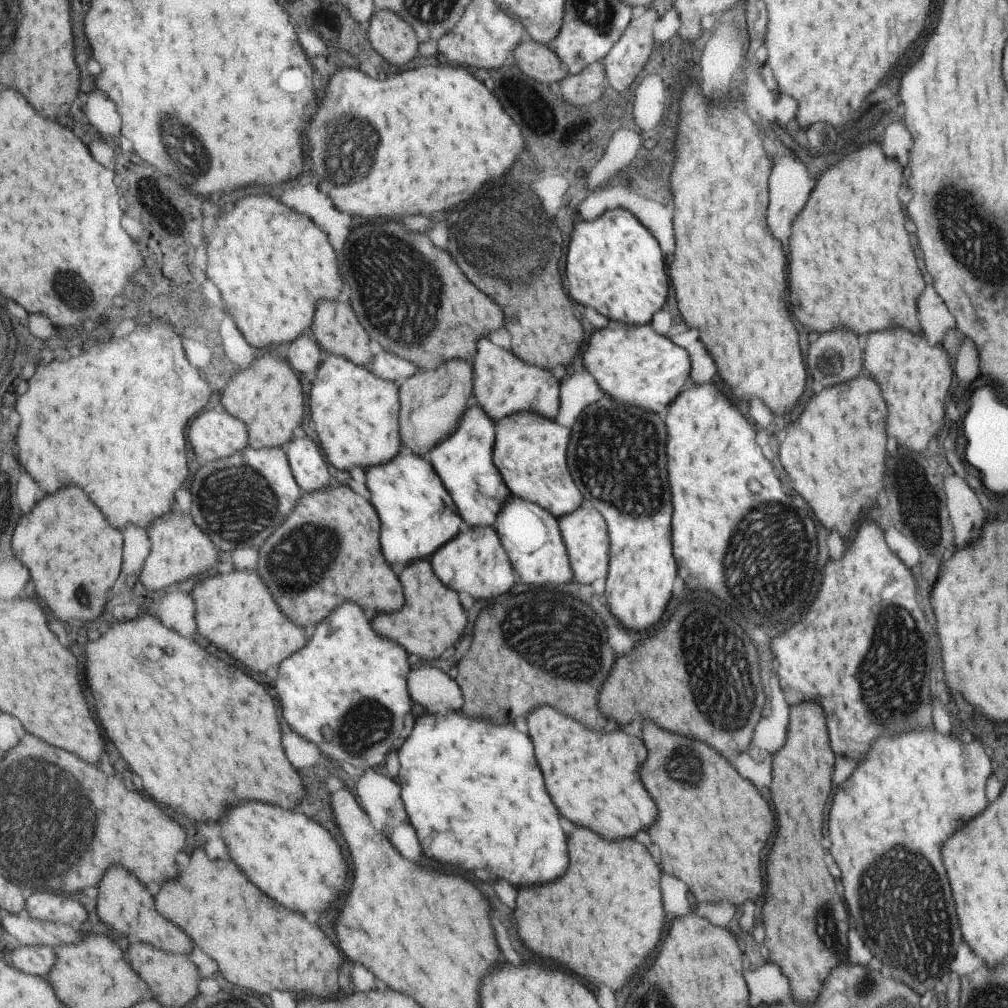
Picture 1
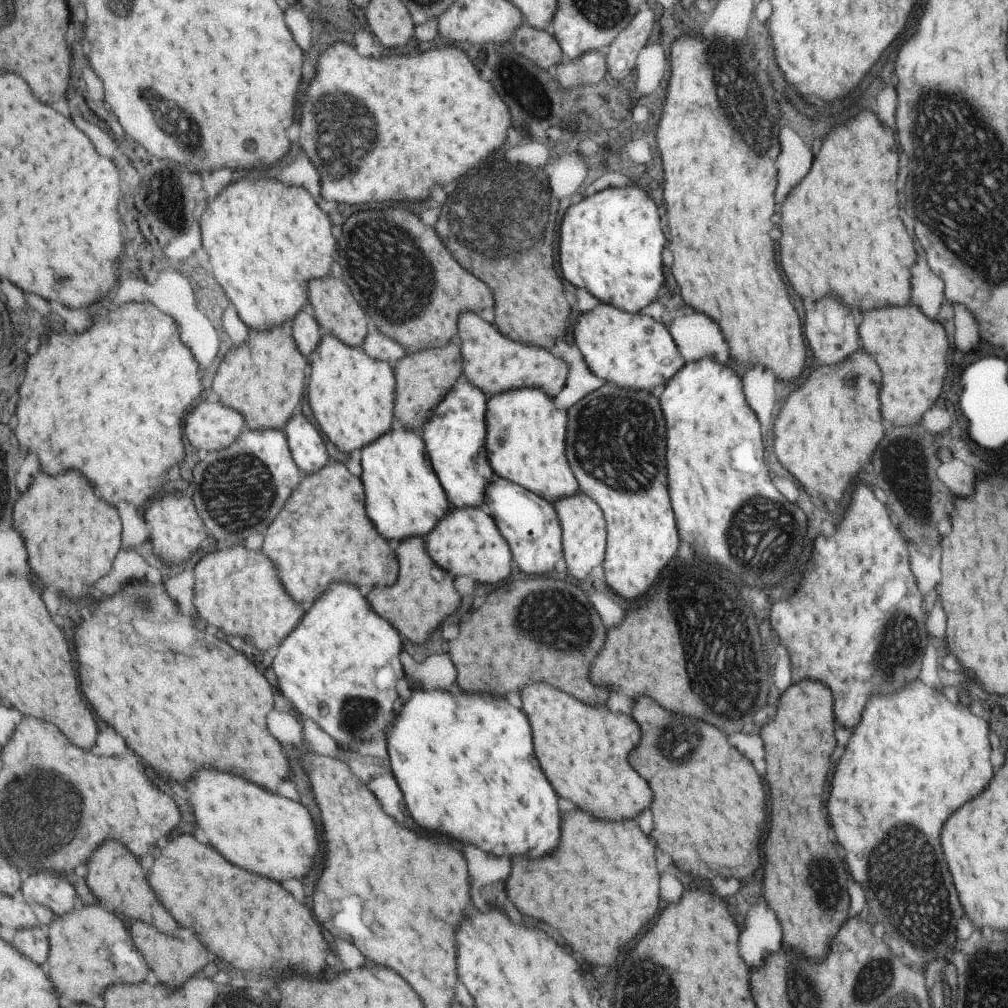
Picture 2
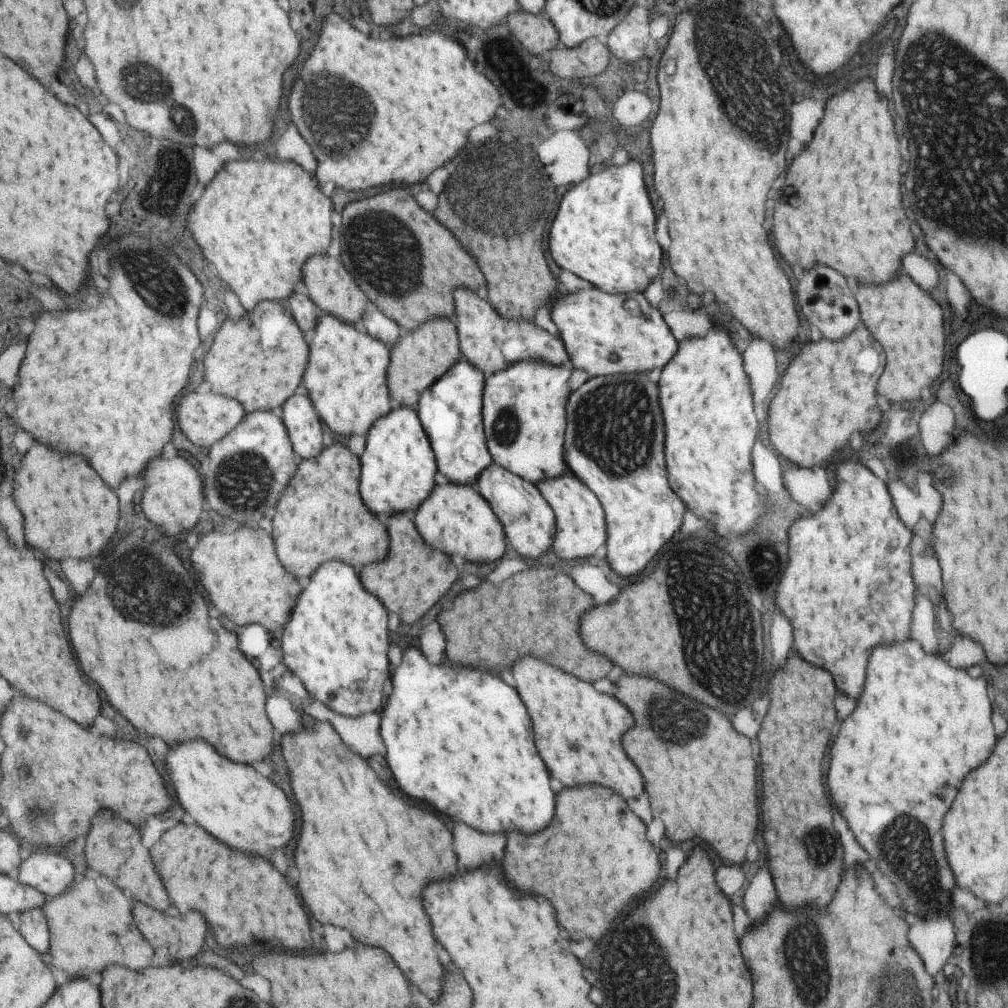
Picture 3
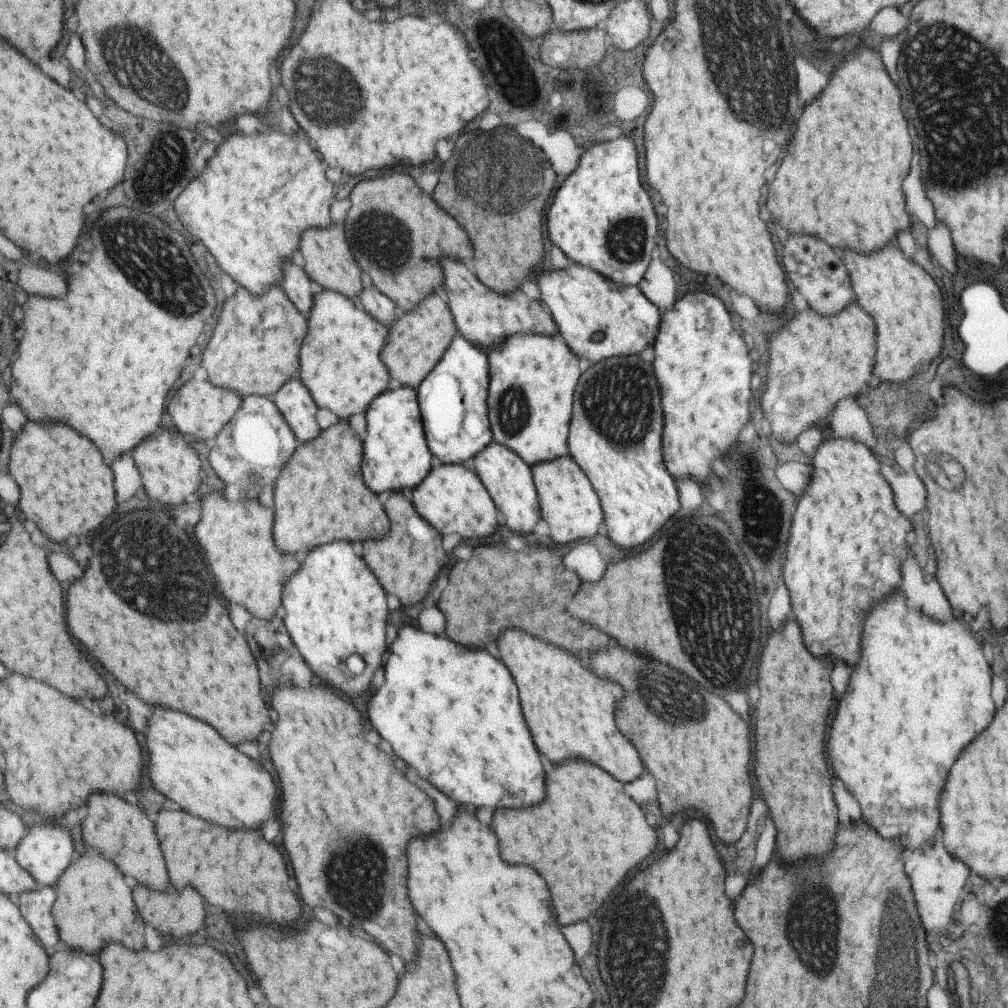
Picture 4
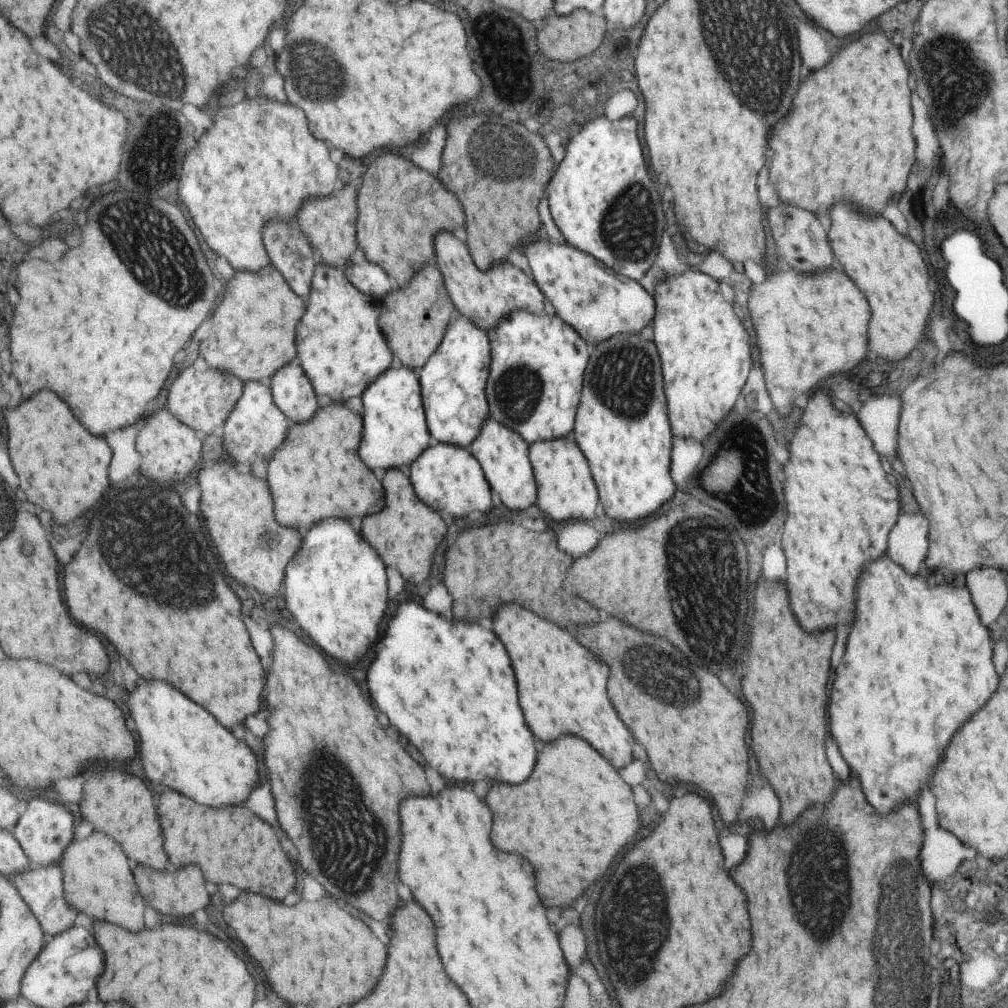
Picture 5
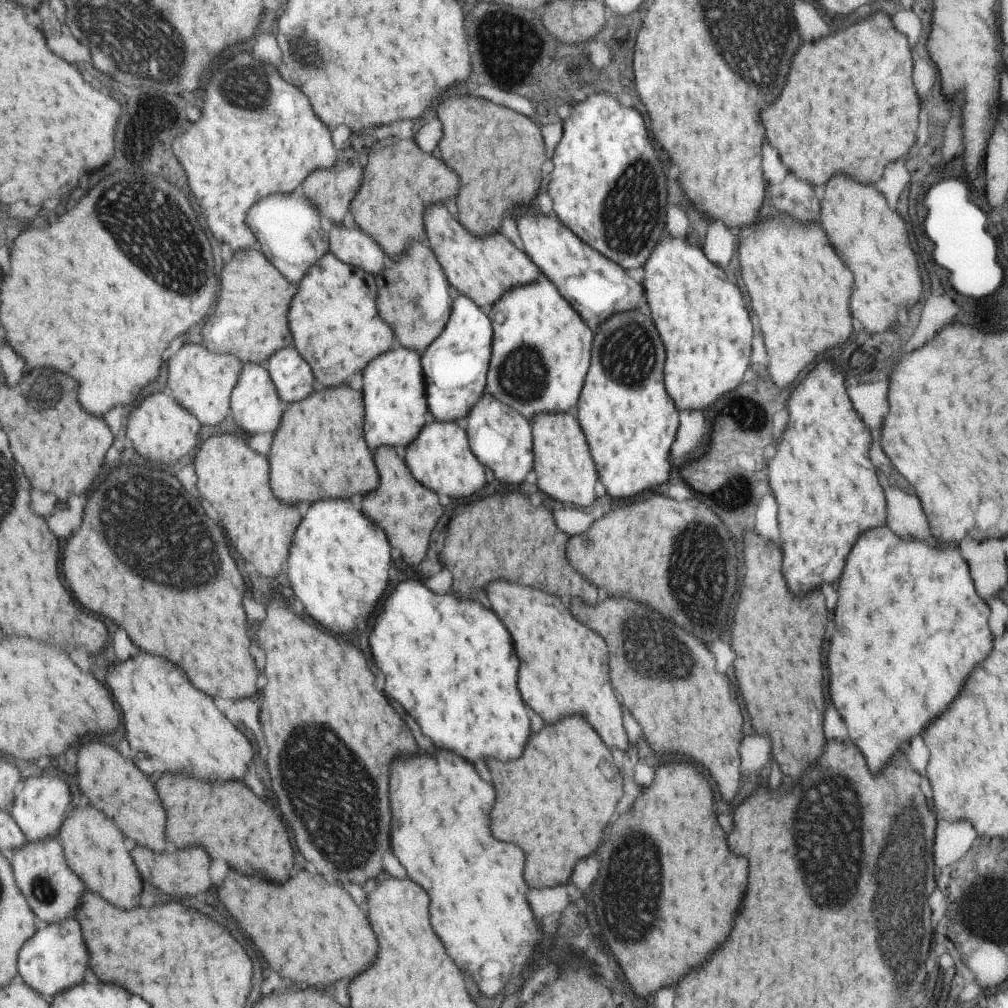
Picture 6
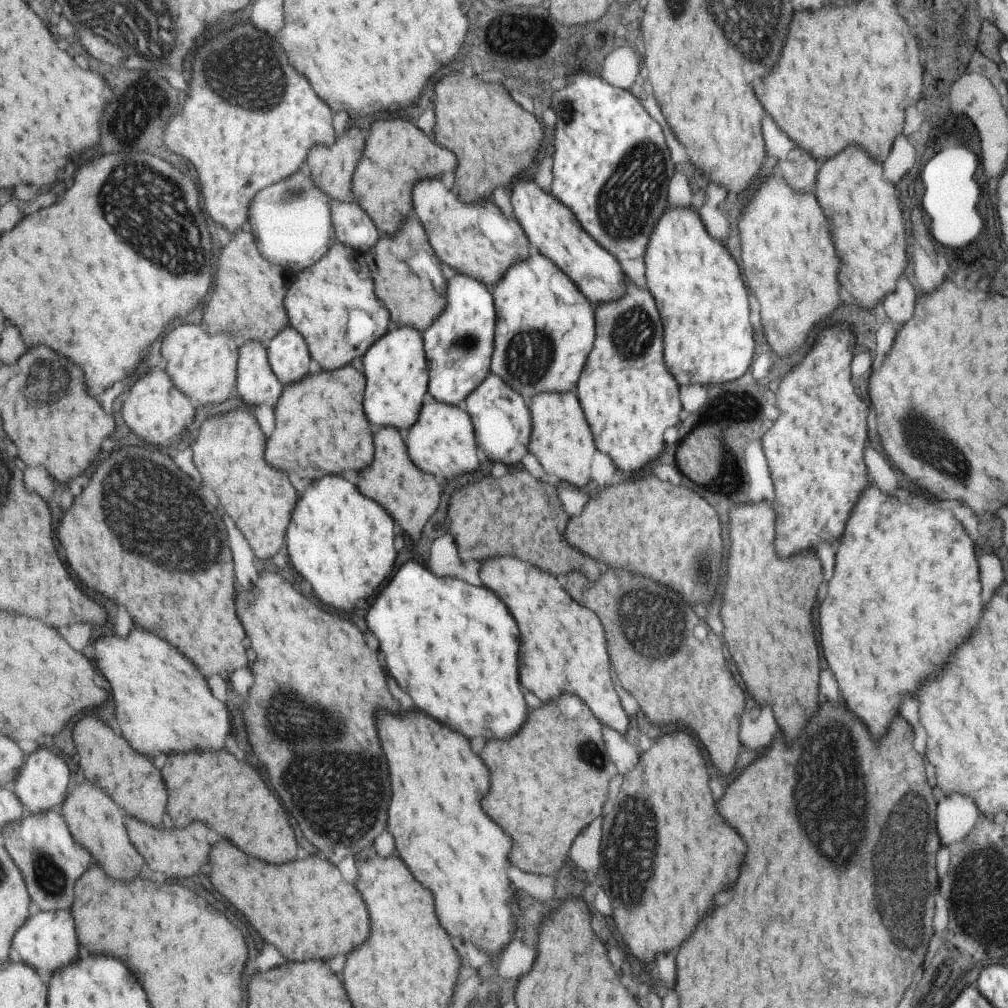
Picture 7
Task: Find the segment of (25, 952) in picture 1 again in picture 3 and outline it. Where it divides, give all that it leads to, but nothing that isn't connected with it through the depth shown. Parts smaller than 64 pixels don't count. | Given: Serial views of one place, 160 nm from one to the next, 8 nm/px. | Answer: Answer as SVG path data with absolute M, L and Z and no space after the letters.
M43 910L25 911L16 920L20 933L42 955L48 957L50 952L50 928L48 918Z

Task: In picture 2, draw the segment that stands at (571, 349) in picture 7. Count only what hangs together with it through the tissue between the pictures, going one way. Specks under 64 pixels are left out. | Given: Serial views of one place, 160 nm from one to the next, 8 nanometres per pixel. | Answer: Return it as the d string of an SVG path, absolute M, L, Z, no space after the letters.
M513 389L488 399L488 455L493 470L498 477L521 485L529 492L552 502L563 497L570 497L579 492L573 472L569 468L567 456L563 450L563 436L567 440L567 414L557 409L552 398L541 389Z

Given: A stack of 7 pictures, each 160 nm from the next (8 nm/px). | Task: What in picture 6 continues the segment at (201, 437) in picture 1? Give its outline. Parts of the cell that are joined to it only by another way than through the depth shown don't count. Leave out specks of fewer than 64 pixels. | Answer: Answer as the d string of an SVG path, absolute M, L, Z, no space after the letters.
M200 340L195 344L183 346L169 358L166 389L179 404L192 412L201 424L217 426L232 412L232 394L240 382L244 365L235 355L214 353Z

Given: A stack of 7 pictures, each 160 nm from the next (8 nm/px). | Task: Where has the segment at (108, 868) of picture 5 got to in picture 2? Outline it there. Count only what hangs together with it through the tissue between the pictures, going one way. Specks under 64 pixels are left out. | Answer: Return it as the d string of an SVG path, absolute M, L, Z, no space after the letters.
M85 906L73 914L59 915L48 930L50 955L48 975L58 993L75 1005L99 1004L107 988L117 982L141 984L149 976L145 958L133 944L133 935L109 906Z

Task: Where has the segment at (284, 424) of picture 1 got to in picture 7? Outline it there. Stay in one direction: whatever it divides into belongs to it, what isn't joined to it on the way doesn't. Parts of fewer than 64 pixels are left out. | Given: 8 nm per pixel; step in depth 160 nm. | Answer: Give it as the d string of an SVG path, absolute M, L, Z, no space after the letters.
M250 228L239 231L221 249L215 289L211 304L203 313L203 324L213 335L231 333L240 342L259 341L267 348L270 340L291 326L286 299L296 275L281 265L274 265L260 253Z

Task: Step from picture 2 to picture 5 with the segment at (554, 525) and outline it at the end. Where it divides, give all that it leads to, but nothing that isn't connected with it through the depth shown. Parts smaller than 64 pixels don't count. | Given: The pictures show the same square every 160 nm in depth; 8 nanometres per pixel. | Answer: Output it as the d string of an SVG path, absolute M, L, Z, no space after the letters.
M489 418L480 435L468 448L482 464L485 476L492 489L500 496L500 501L507 510L523 510L536 502L536 481L531 476L531 461L528 459L529 444L499 421Z

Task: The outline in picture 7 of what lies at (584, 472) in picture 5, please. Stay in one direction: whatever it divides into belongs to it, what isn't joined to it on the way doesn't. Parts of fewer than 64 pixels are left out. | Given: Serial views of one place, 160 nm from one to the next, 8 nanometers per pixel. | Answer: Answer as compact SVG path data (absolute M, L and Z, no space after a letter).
M539 393L531 397L529 408L532 413L529 452L537 458L544 472L557 476L560 482L566 482L578 489L585 486L589 480L589 464L595 448L589 425L575 394Z

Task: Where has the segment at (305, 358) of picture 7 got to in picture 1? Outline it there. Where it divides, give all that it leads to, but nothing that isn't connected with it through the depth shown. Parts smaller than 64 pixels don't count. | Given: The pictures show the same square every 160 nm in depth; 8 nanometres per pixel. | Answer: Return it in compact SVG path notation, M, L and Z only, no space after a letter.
M295 438L283 447L287 450L293 474L303 493L327 491L331 486L329 464L321 448L311 438Z

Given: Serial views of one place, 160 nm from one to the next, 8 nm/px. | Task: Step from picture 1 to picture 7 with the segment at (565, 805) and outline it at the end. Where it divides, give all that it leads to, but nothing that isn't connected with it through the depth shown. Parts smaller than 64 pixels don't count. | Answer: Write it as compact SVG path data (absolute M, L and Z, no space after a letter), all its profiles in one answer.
M494 558L481 562L481 578L487 588L493 588L501 596L501 602L505 604L507 612L513 616L517 630L519 630L519 682L521 686L531 692L537 700L541 702L551 702L563 692L581 696L597 716L601 716L601 724L607 728L613 728L619 734L627 732L627 716L621 710L619 698L615 694L615 688L611 684L611 670L609 670L609 661L607 658L608 650L605 650L605 638L601 624L597 616L591 610L581 608L575 604L569 595L565 594L555 578L549 574L543 574L535 570L533 566L515 560L515 558Z

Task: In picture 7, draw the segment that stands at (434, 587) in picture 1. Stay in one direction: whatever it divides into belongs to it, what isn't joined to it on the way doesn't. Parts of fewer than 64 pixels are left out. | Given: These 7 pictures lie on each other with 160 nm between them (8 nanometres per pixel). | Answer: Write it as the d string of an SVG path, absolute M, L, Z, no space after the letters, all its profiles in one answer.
M395 427L383 428L377 432L375 440L375 462L369 470L365 470L359 476L359 484L361 488L365 488L365 492L369 492L369 496L373 496L373 500L385 504L385 508L393 512L397 524L405 530L405 534L413 538L413 542L419 542L427 522L433 518L441 504L443 488L437 478L433 478L432 474L425 474L425 471L413 462L412 456L408 453L406 433Z

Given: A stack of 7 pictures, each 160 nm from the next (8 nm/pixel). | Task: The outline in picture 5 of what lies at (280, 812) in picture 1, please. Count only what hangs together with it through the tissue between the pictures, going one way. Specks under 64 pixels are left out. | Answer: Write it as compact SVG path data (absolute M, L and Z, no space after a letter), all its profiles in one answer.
M139 682L139 690L129 698L129 708L135 718L135 726L141 736L141 758L145 764L145 774L151 782L167 782L169 788L189 796L191 800L213 806L227 808L245 804L251 792L257 788L259 776L259 760L253 750L239 742L227 728L223 728L213 714L209 714L203 706L191 702L177 688L165 682Z

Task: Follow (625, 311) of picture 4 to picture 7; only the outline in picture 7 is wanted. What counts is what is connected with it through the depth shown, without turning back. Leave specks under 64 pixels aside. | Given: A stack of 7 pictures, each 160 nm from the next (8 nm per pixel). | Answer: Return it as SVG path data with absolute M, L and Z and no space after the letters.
M529 178L517 180L508 195L513 216L522 228L533 252L541 253L555 262L556 267L565 272L581 294L591 304L600 305L620 299L625 293L627 284L619 264L613 255L607 254L605 248L598 245L582 228L573 213L552 196L537 188Z

